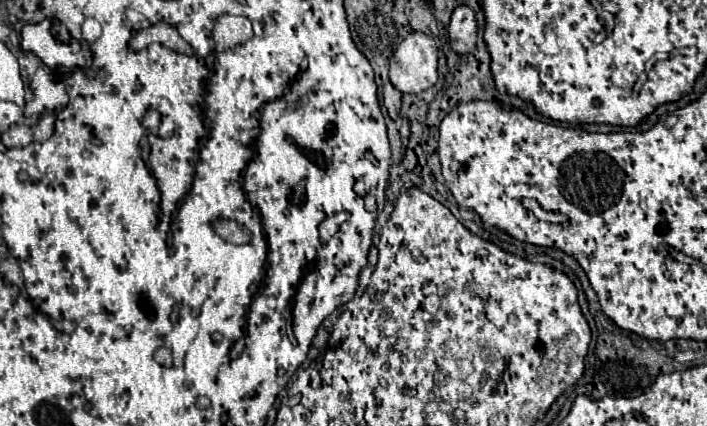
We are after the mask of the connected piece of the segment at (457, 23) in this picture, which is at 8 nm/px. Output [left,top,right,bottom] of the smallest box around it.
[449,6,477,54]

